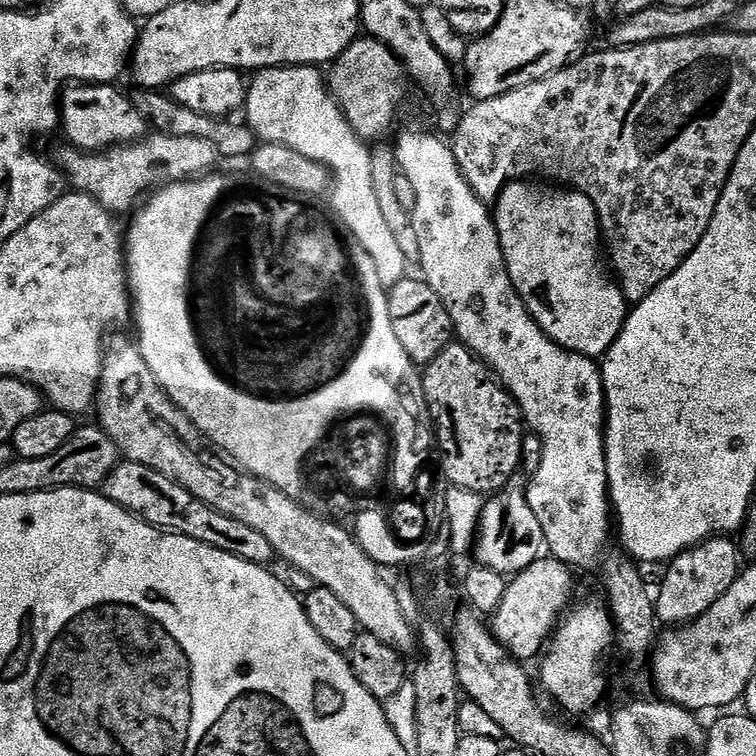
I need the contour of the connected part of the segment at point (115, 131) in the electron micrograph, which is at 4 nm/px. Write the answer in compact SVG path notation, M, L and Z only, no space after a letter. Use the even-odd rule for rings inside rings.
M78 84L63 89L58 101L62 132L68 135L67 143L82 152L98 152L113 146L131 144L149 131L149 126L134 110L131 99L112 84Z

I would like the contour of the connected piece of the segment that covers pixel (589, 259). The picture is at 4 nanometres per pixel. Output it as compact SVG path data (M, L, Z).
M513 180L494 202L494 219L512 285L540 329L567 352L603 357L624 329L630 305L602 259L594 202L567 186Z

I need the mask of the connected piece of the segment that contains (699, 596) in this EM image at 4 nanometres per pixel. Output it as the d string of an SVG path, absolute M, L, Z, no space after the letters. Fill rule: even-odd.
M727 535L711 536L710 539L695 544L693 548L688 548L667 561L665 568L668 569L664 572L660 593L657 591L654 596L656 618L661 625L691 624L693 620L706 614L706 610L710 610L710 606L714 606L714 602L718 602L718 598L722 598L726 590L730 590L730 586L734 586L736 577L742 571L742 563L740 564L741 553L738 551L737 541L735 544L732 540L735 539Z

